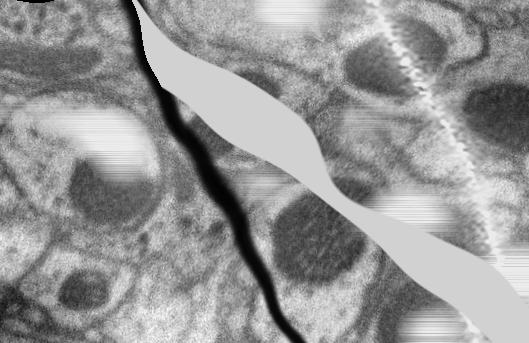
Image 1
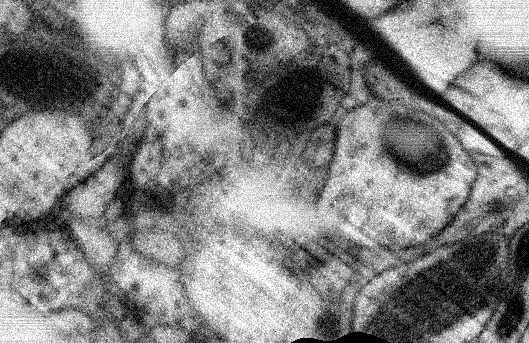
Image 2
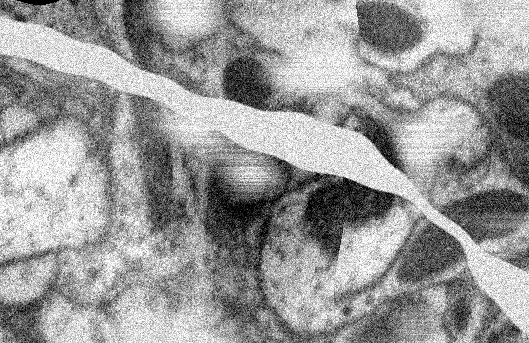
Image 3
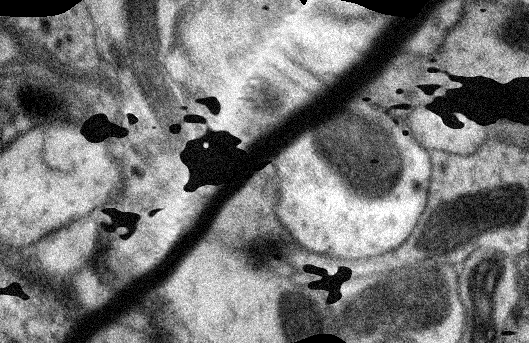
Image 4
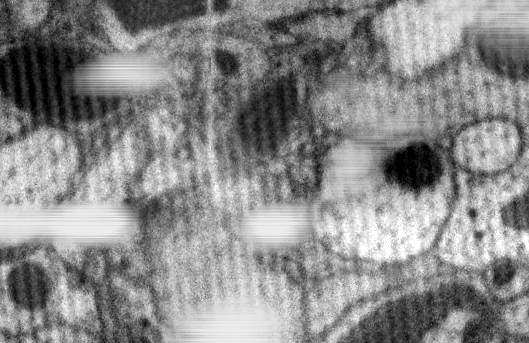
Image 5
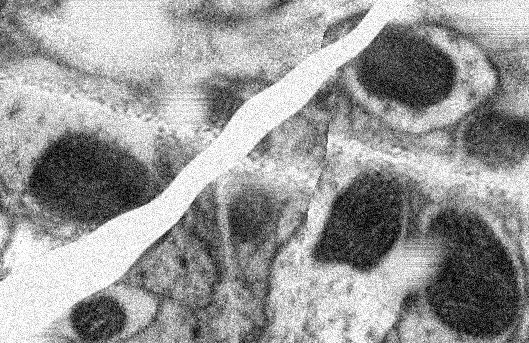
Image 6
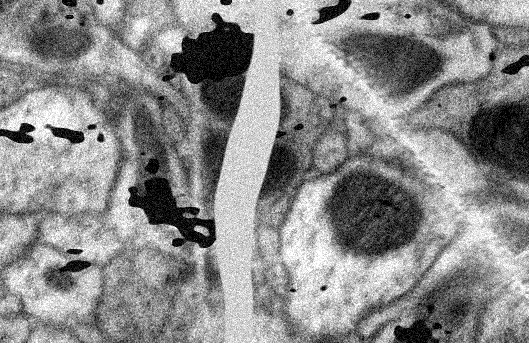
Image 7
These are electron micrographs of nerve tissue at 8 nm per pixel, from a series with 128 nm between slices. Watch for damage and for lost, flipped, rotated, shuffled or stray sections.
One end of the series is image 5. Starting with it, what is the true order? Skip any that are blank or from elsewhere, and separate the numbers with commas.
5, 2, 4, 3, 7, 1, 6

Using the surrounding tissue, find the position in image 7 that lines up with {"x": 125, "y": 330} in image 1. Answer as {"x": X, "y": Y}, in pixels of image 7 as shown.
{"x": 107, "y": 317}

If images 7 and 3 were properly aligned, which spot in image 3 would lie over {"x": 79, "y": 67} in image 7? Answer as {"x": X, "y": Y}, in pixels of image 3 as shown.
{"x": 80, "y": 89}

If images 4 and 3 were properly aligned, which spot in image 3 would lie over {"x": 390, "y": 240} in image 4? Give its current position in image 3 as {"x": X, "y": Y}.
{"x": 386, "y": 257}

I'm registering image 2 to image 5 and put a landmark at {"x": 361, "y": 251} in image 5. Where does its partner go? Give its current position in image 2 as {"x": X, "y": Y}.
{"x": 384, "y": 227}

